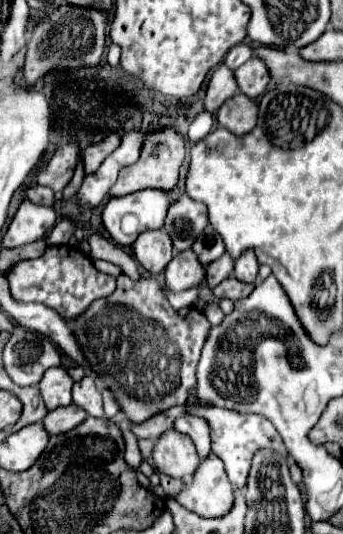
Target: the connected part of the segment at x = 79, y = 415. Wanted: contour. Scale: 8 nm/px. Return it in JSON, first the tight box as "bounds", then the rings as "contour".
{"bounds":[43,403,85,435],"contour":[[[75,403],[67,405],[67,407],[57,407],[53,411],[47,413],[47,417],[43,419],[43,427],[49,435],[59,435],[65,431],[71,431],[73,427],[77,427],[79,423],[85,421],[85,411],[81,407],[77,407]]]}

